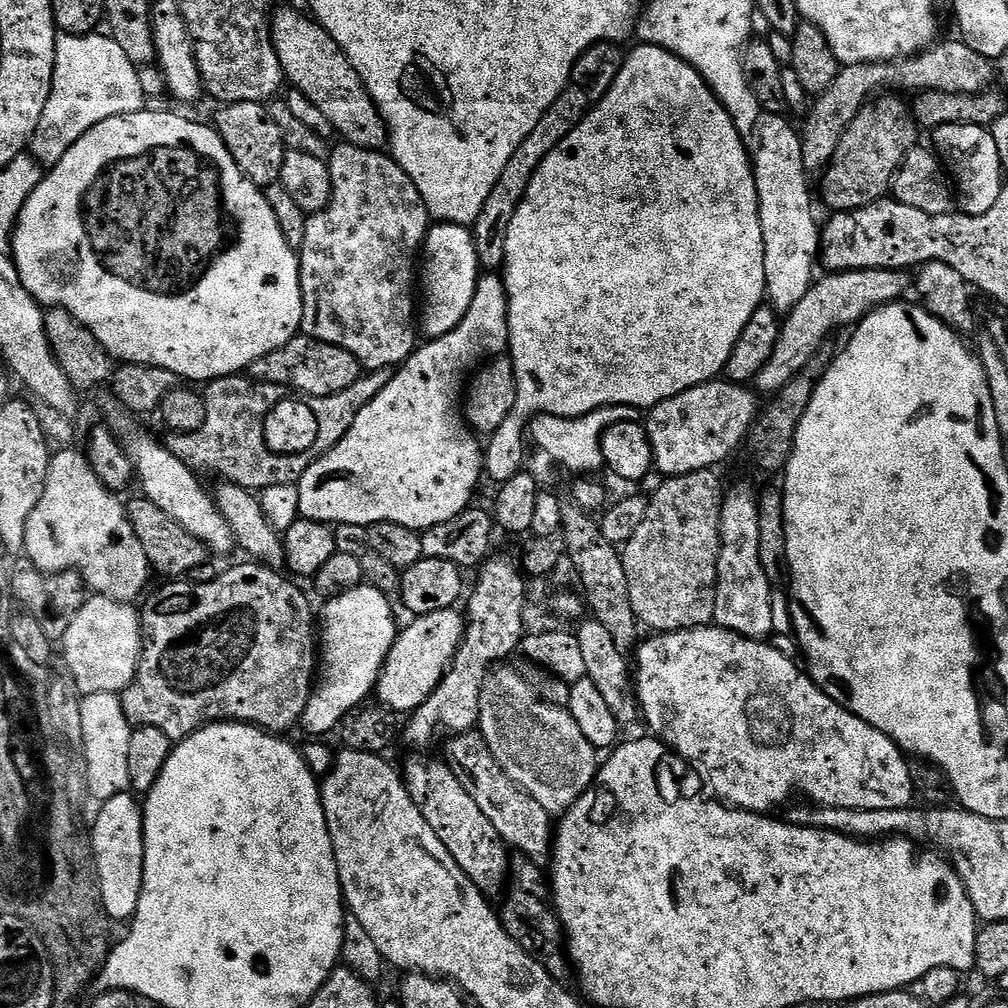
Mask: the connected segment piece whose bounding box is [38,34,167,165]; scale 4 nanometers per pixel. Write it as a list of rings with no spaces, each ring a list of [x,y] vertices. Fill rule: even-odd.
[[[61,35],[56,41],[52,92],[48,95],[46,110],[42,110],[42,118],[38,122],[38,133],[48,132],[49,165],[58,163],[62,154],[66,154],[66,150],[70,150],[70,146],[74,146],[82,134],[98,126],[98,122],[145,111],[144,93],[154,98],[167,93],[165,76],[159,67],[145,65],[138,71],[137,65],[126,58],[122,46],[118,46],[111,35],[100,35]]]

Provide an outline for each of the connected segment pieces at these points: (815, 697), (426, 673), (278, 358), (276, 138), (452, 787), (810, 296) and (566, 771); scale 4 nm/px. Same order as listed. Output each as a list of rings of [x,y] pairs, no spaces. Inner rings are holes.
[[[719,626],[707,628],[691,628],[681,632],[661,632],[649,635],[649,640],[639,645],[634,652],[634,680],[638,685],[638,708],[642,720],[648,723],[653,737],[664,741],[676,755],[693,765],[701,777],[717,792],[725,805],[739,808],[746,812],[771,813],[771,808],[780,808],[791,796],[805,796],[805,801],[822,808],[845,808],[846,810],[898,810],[909,807],[914,800],[914,789],[909,761],[905,753],[886,734],[882,734],[874,726],[862,722],[850,710],[846,710],[834,698],[830,698],[813,682],[803,667],[796,665],[791,656],[782,654],[771,643],[763,640],[748,640],[734,632],[728,632]]]
[[[456,608],[437,610],[435,614],[415,617],[399,629],[394,646],[386,658],[376,681],[375,695],[379,703],[385,704],[397,714],[411,714],[434,694],[442,678],[456,657],[458,646],[464,637],[466,616]]]
[[[297,334],[278,350],[270,350],[270,354],[262,354],[262,358],[253,362],[250,369],[251,379],[260,381],[261,385],[286,386],[304,396],[338,394],[346,390],[346,386],[354,386],[360,375],[360,363],[354,354],[350,354],[350,350],[342,350],[342,346],[334,346],[303,334]]]
[[[238,102],[223,105],[219,110],[221,112],[214,121],[216,133],[220,135],[222,142],[226,142],[226,148],[230,150],[242,174],[250,178],[250,182],[254,182],[261,190],[267,190],[271,184],[277,183],[280,179],[286,151],[282,130],[278,130],[278,122],[270,118],[264,104]]]
[[[412,754],[402,767],[405,784],[408,785],[410,798],[422,810],[422,818],[430,822],[434,834],[442,838],[442,846],[454,854],[454,862],[462,866],[462,870],[478,886],[483,896],[499,897],[508,883],[508,861],[510,849],[504,839],[494,830],[490,818],[482,814],[482,809],[474,803],[474,798],[466,794],[466,786],[458,782],[456,769],[443,759],[435,760],[428,754]]]
[[[894,268],[828,272],[821,280],[819,277],[806,290],[802,302],[798,302],[798,306],[783,317],[774,354],[770,354],[766,366],[762,366],[756,375],[755,391],[764,398],[775,396],[782,386],[786,386],[786,382],[790,382],[790,378],[797,376],[808,365],[808,359],[832,337],[830,335],[839,328],[851,329],[878,308],[897,303],[907,288],[909,291],[909,273]]]
[[[508,666],[493,667],[484,679],[478,731],[486,738],[486,744],[490,746],[494,758],[498,758],[502,770],[510,774],[516,785],[538,798],[538,802],[542,802],[548,812],[563,814],[574,802],[578,802],[580,795],[596,781],[598,750],[592,745],[590,738],[582,734],[578,722],[574,722],[567,707],[552,703],[542,695],[541,689],[539,692],[522,673],[504,667]]]

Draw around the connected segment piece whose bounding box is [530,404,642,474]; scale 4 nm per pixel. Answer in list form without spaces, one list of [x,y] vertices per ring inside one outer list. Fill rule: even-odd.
[[[615,404],[612,408],[599,408],[585,416],[562,418],[561,416],[534,416],[530,425],[530,440],[537,444],[552,460],[557,460],[564,468],[569,468],[576,474],[596,474],[594,472],[605,467],[603,450],[601,449],[603,435],[614,423],[624,421],[639,421],[641,409],[634,406]]]

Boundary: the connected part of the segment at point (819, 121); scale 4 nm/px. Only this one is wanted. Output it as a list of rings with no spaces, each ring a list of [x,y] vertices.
[[[960,38],[943,40],[922,52],[917,52],[915,56],[843,65],[838,78],[834,78],[834,82],[830,82],[825,92],[819,93],[813,99],[816,101],[810,104],[803,117],[804,128],[802,124],[800,141],[805,172],[823,173],[834,158],[834,150],[838,150],[838,142],[842,142],[842,134],[846,134],[846,130],[850,130],[850,122],[858,118],[858,110],[862,110],[862,106],[873,96],[885,90],[891,90],[896,94],[905,94],[904,92],[919,94],[930,90],[942,90],[952,94],[978,94],[993,87],[992,79],[996,76],[995,67],[997,67],[993,61],[982,57]]]

